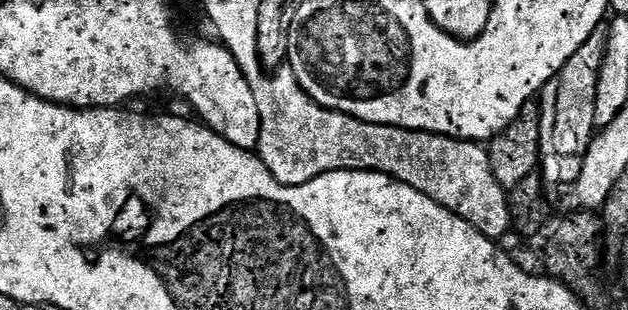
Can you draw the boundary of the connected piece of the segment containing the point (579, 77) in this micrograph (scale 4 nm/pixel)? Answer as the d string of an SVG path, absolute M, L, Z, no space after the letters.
M601 25L565 60L561 72L551 77L541 91L537 106L541 120L541 140L539 141L539 169L544 187L574 187L581 176L583 157L592 138L597 133L595 109L597 108L597 80L601 76L601 64L605 64L607 47L606 25Z

